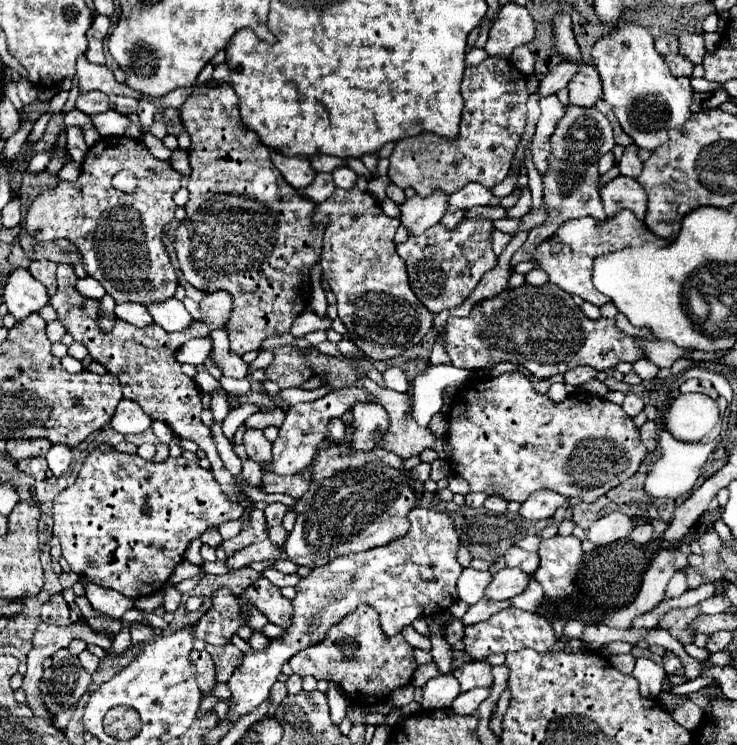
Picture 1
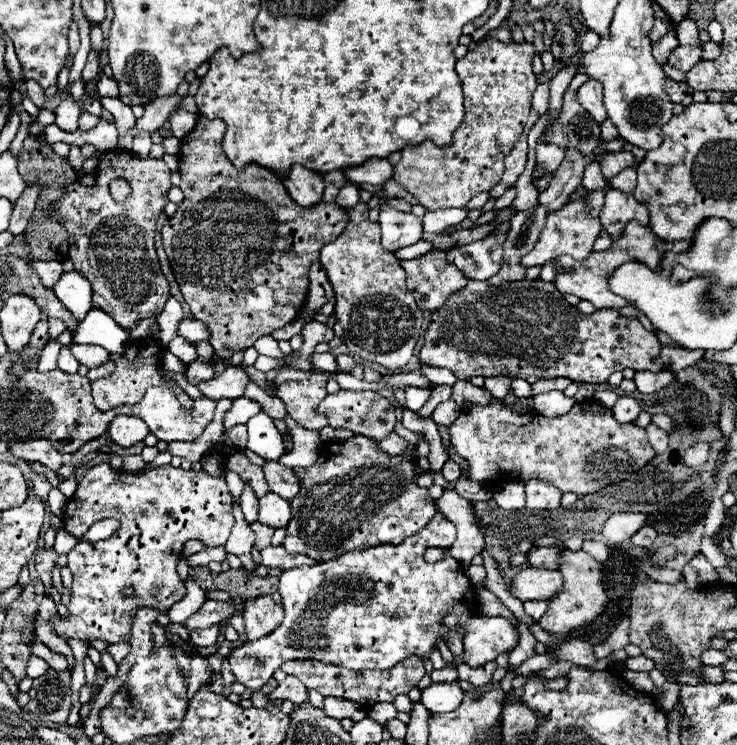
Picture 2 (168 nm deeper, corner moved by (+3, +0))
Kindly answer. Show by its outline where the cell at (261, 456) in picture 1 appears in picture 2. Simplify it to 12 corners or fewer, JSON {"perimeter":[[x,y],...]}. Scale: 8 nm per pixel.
{"perimeter":[[265,460],[271,492],[289,502],[299,492],[293,468]]}

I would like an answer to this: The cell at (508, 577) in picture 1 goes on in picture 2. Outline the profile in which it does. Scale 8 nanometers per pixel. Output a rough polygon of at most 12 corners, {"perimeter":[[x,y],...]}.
{"perimeter":[[519,568],[511,594],[521,602],[559,592],[557,570]]}

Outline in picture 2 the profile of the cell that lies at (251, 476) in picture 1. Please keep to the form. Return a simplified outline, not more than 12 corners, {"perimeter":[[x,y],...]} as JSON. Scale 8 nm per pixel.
{"perimeter":[[245,484],[241,510],[247,522],[257,520],[259,498]]}

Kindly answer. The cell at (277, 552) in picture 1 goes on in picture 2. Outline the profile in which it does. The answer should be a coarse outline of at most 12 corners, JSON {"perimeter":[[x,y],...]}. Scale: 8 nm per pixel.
{"perimeter":[[283,546],[261,550],[261,564],[289,570],[315,564],[309,556],[287,554]]}

